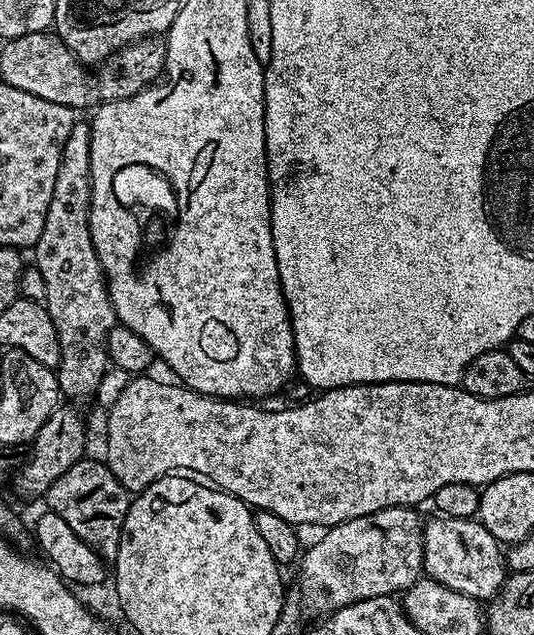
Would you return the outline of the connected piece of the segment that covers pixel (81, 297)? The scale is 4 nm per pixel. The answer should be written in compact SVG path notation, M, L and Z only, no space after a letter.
M80 119L74 123L64 143L43 232L32 248L34 265L40 269L45 281L44 306L60 342L60 361L55 367L58 390L70 401L97 394L103 373L108 370L107 337L118 323L103 267L92 245L90 205L91 129L89 122Z

